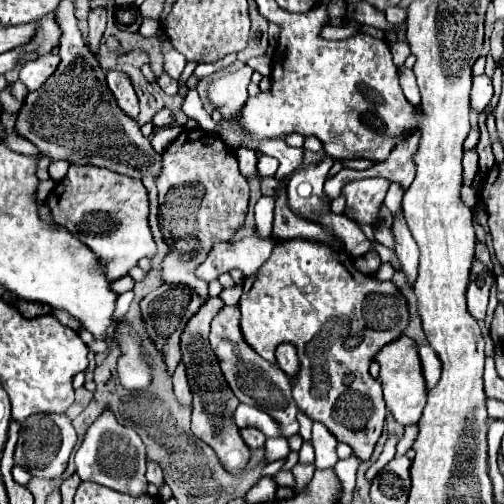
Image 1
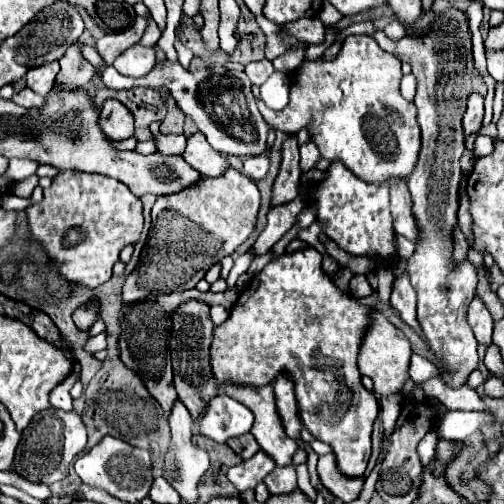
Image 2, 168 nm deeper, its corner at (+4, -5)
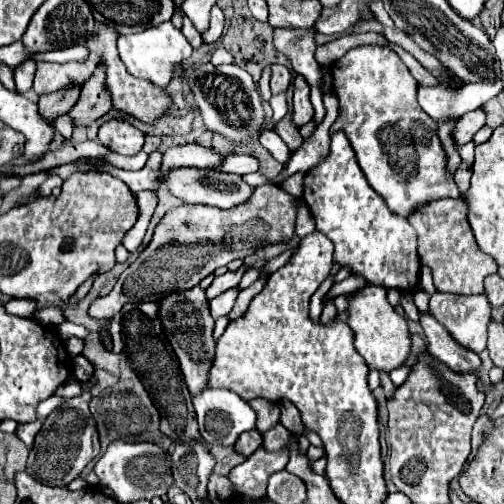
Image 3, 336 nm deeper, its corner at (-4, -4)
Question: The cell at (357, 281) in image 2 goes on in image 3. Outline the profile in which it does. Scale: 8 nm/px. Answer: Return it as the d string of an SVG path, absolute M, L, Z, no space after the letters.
M348 276L346 280L342 280L342 282L334 284L334 286L328 290L328 294L324 296L324 304L326 304L328 300L334 300L334 298L336 298L336 296L340 296L340 294L350 294L350 292L354 292L354 290L356 290L356 288L360 288L360 286L364 286L364 280L362 280L362 278Z

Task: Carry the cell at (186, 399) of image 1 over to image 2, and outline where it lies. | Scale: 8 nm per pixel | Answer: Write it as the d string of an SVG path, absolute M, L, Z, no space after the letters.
M180 399L174 401L172 405L172 413L170 413L170 429L172 429L172 447L170 451L166 453L166 459L164 459L164 479L180 493L180 497L184 497L186 501L194 503L196 497L198 497L198 491L196 491L196 485L200 481L200 477L204 475L204 471L208 469L208 453L194 447L190 443L190 435L192 435L192 419L190 419L190 413L188 409L184 407L184 403Z

